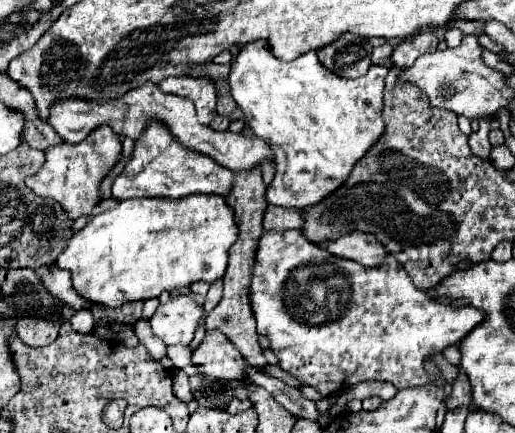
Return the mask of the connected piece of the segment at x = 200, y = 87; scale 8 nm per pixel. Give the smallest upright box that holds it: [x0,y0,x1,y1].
[159,77,215,125]

